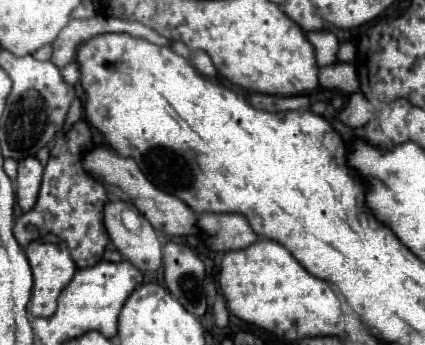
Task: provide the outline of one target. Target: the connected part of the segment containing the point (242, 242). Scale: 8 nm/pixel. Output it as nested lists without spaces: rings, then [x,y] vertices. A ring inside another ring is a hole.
[[[205,212],[203,216],[199,216],[197,226],[201,228],[201,232],[205,232],[207,246],[221,252],[247,248],[259,238],[243,214]]]

